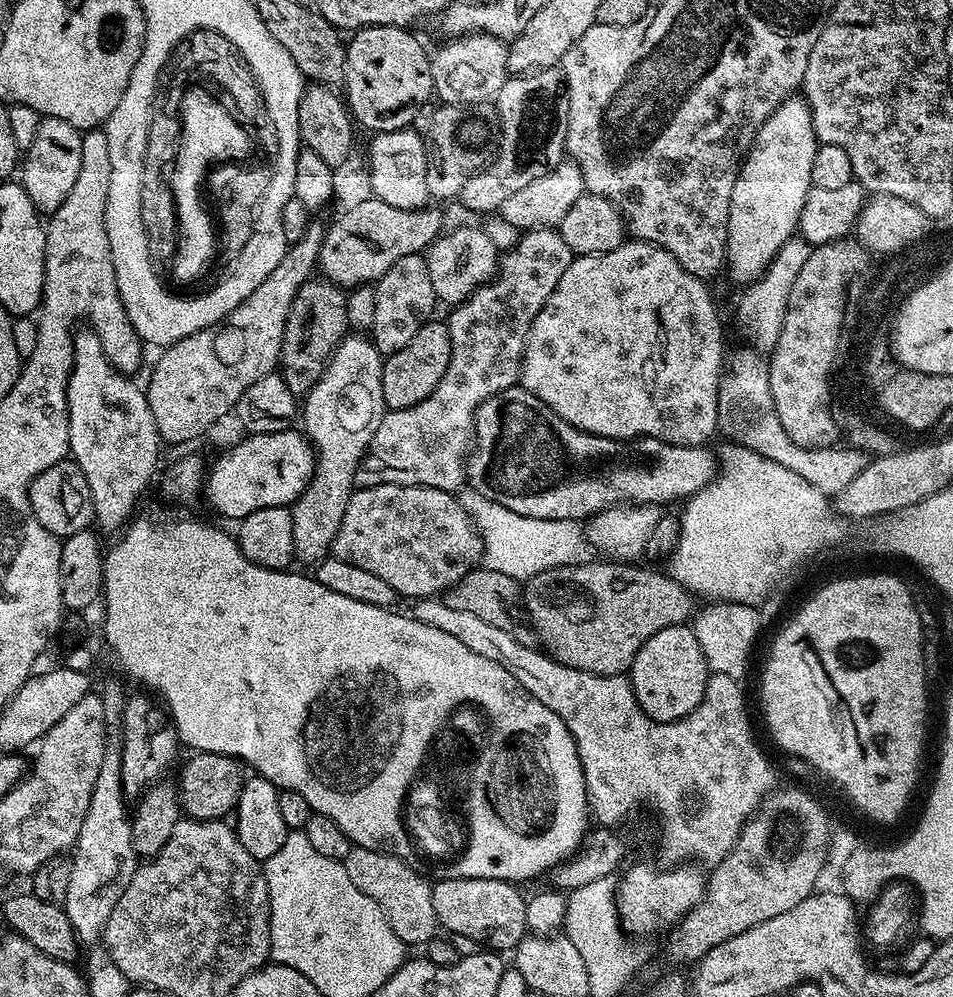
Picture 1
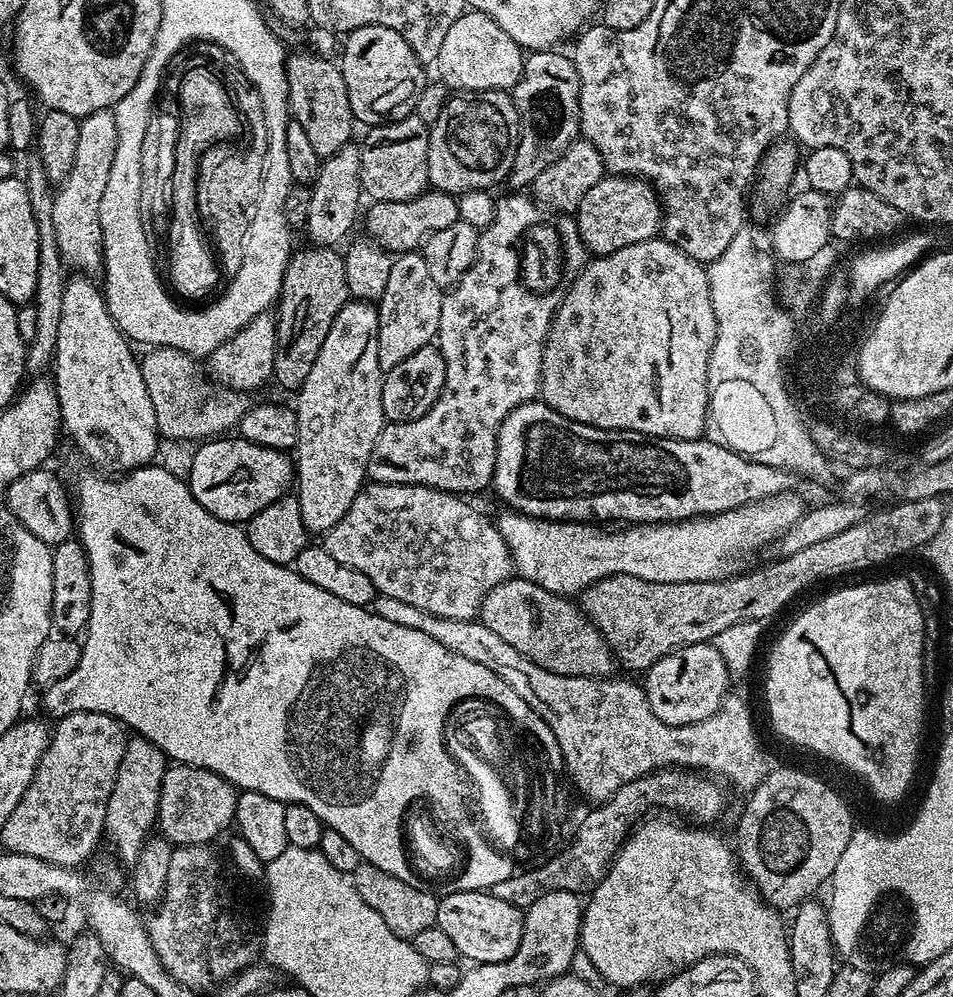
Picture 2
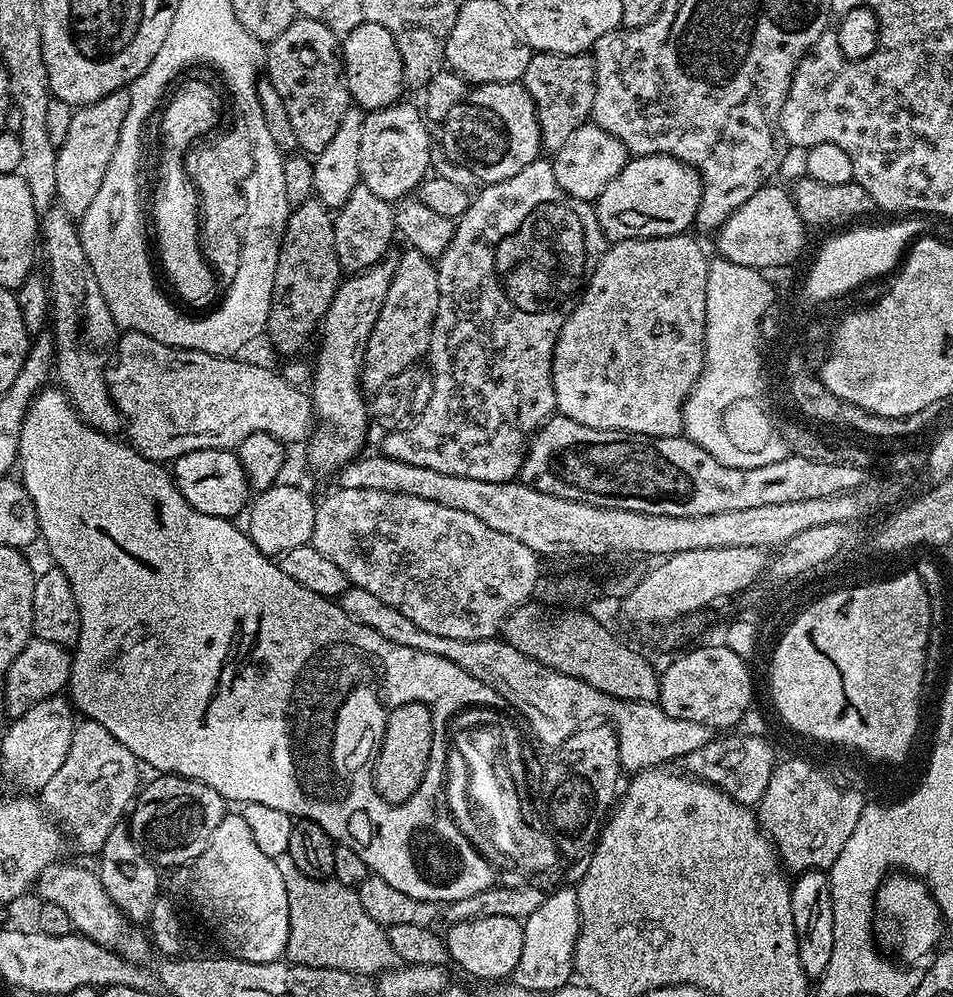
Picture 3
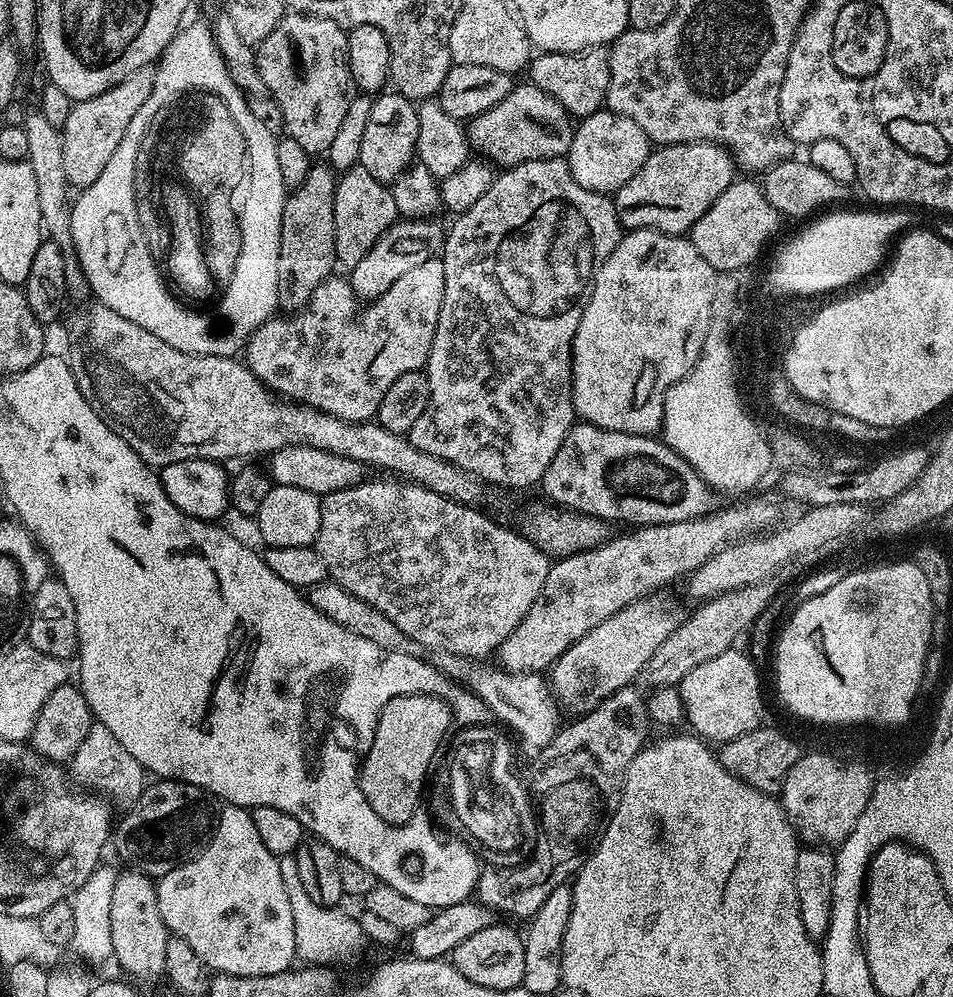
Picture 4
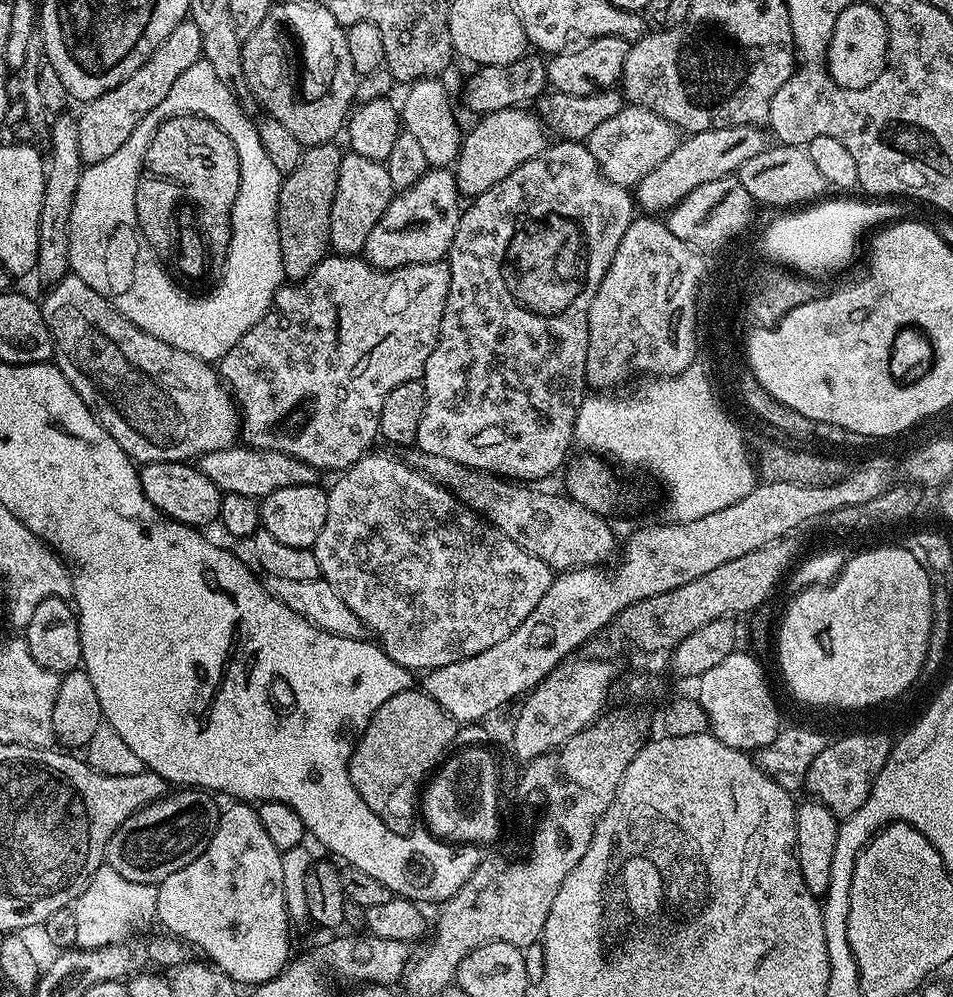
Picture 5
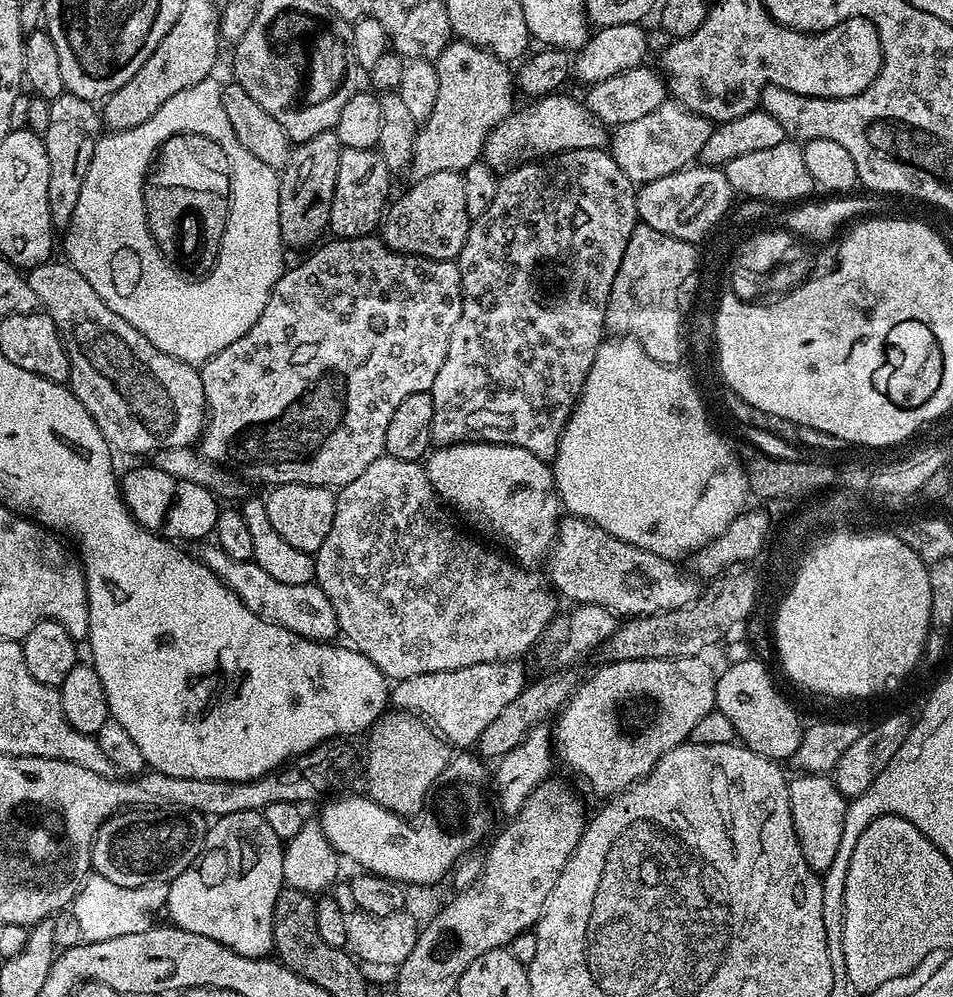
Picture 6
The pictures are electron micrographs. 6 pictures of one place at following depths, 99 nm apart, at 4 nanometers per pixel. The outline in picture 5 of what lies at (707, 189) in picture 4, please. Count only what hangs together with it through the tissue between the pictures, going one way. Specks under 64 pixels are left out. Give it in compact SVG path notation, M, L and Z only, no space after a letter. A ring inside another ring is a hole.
M747 124L689 135L676 145L676 149L670 154L670 158L666 158L666 162L662 162L662 166L655 168L635 185L635 203L639 207L641 204L644 207L641 209L648 214L671 212L688 194L698 190L698 186L739 173L741 166L750 162L750 158L762 154L770 144L769 137L766 132L764 137L763 131L765 132L763 127Z

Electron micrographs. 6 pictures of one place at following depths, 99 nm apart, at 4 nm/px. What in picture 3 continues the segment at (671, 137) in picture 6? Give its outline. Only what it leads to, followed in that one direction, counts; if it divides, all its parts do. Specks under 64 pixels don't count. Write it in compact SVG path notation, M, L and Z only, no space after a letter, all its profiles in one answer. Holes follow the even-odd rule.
M589 122L579 124L574 134L570 134L570 138L566 138L564 145L551 157L550 163L554 170L554 182L558 182L564 193L579 200L595 202L602 190L606 190L606 186L610 186L613 178L628 164L629 159L628 149L618 142L618 138Z

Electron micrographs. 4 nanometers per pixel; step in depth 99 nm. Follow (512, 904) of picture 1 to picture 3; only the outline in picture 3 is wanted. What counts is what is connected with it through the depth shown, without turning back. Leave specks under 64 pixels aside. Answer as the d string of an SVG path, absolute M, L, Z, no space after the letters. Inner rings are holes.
M474 918L473 920L463 920L458 924L452 924L446 933L446 941L448 945L448 955L451 963L457 964L464 972L469 972L472 976L477 976L480 980L498 980L502 976L504 978L511 977L512 972L518 966L518 962L522 958L522 942L524 941L524 926L521 921L514 918Z

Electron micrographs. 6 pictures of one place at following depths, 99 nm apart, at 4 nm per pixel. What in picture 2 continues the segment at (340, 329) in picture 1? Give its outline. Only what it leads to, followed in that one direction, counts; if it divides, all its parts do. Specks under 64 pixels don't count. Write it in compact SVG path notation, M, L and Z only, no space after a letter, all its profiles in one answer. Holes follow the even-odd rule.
M297 247L288 259L274 308L276 349L272 380L291 390L299 390L306 382L306 374L310 374L310 366L314 366L314 358L318 358L318 350L326 342L326 333L334 326L334 318L338 318L338 310L350 299L343 255L336 248L307 247Z

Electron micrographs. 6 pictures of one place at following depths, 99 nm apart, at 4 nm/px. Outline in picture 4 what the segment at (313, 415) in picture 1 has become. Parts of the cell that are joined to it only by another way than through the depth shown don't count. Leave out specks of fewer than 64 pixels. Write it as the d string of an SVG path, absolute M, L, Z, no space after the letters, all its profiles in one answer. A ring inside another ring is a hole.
M407 218L397 219L396 223L370 246L366 258L358 262L358 266L350 269L350 292L360 299L360 302L371 302L378 299L406 270L414 270L414 266L422 266L422 262L433 259L441 251L444 237L446 235L445 225L439 224L439 219L429 218L427 220L409 220Z

